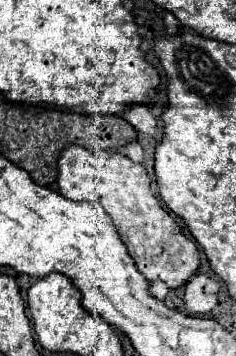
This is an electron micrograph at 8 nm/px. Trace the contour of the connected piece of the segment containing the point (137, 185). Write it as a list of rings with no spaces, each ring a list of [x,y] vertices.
[[[67,145],[61,151],[59,161],[57,161],[57,187],[59,187],[59,193],[65,195],[67,199],[99,203],[105,209],[105,213],[113,219],[113,225],[117,227],[117,233],[119,233],[121,241],[125,243],[129,255],[133,257],[137,269],[145,275],[147,281],[163,281],[163,283],[167,283],[167,287],[175,289],[175,287],[183,285],[191,275],[197,273],[197,269],[199,269],[197,243],[191,241],[185,235],[183,227],[161,207],[159,199],[151,191],[151,179],[141,163],[133,163],[123,153],[111,151],[111,149],[109,151],[91,151],[91,149],[79,147],[79,145]]]

